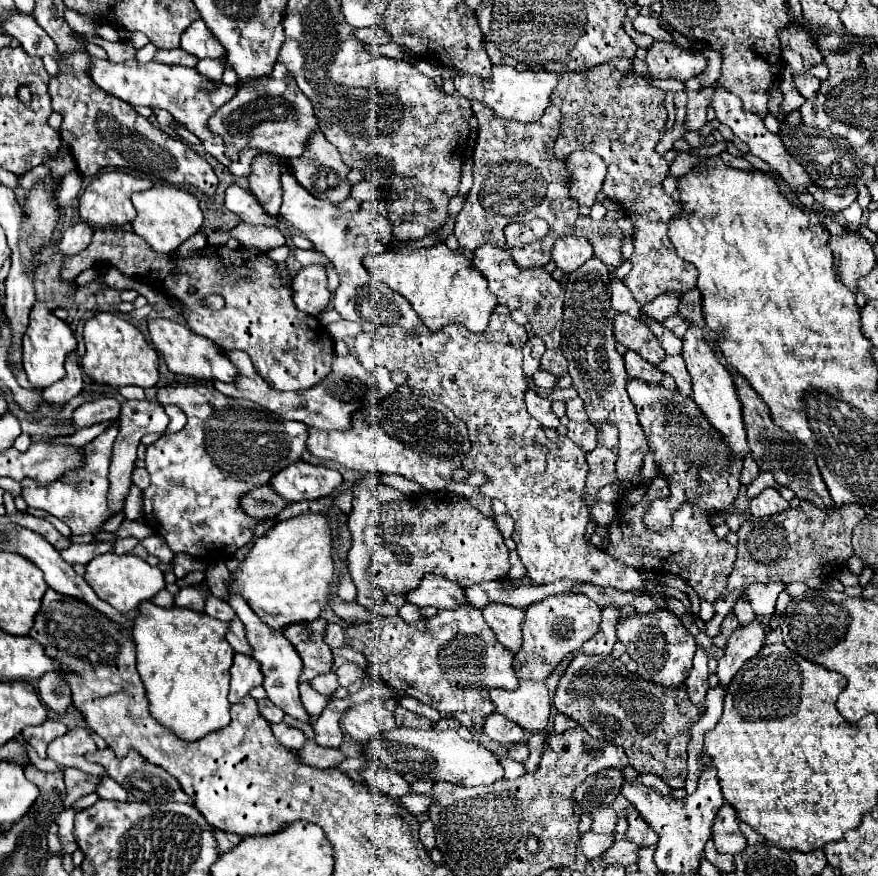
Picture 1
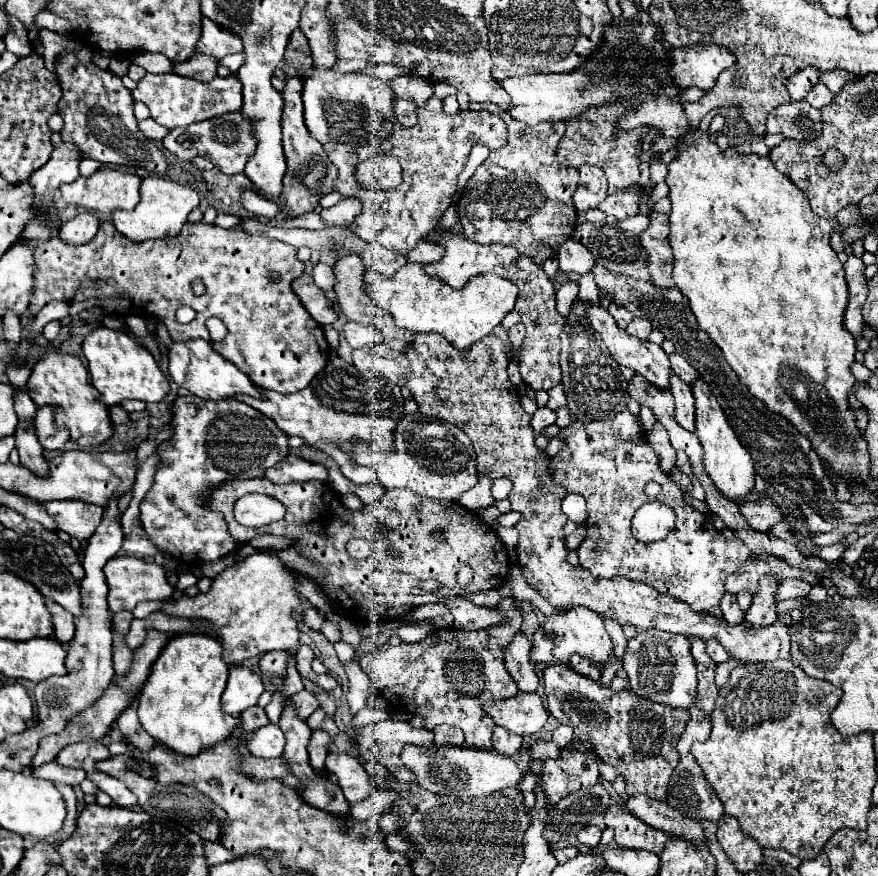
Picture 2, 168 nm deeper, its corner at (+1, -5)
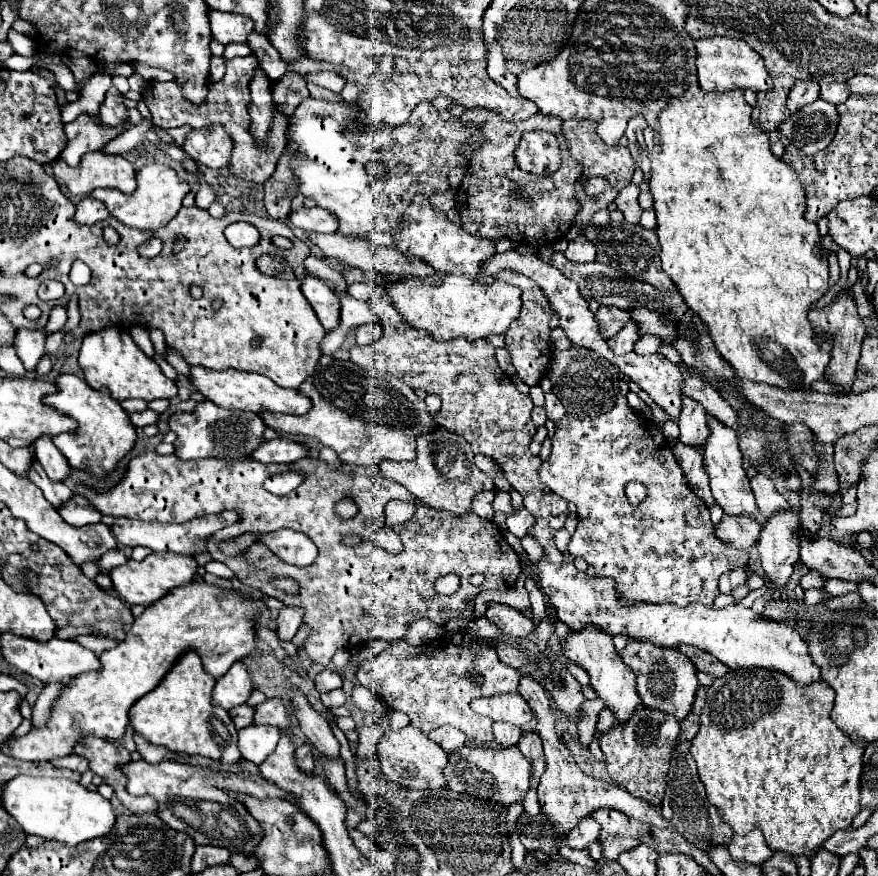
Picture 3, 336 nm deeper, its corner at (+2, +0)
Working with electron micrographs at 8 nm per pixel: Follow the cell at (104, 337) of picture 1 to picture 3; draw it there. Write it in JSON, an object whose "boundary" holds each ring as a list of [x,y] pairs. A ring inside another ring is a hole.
{"boundary":[[[108,327],[98,333],[84,335],[78,363],[84,371],[86,383],[94,389],[106,387],[110,391],[110,397],[116,401],[124,401],[130,397],[138,397],[144,401],[172,399],[178,393],[174,381],[168,379],[160,371],[160,367],[134,343],[134,339],[130,337],[130,333],[126,329]]]}

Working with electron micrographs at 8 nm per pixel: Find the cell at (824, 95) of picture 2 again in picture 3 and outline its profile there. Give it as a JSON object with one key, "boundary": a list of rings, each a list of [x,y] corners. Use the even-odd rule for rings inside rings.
{"boundary":[[[820,83],[820,99],[840,105],[850,95],[850,89],[846,83]]]}

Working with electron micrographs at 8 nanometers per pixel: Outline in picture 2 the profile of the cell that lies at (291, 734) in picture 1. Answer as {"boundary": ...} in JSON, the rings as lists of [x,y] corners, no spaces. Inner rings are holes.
{"boundary":[[[267,724],[255,730],[247,740],[247,750],[255,758],[279,758],[283,754],[285,736],[277,724]]]}

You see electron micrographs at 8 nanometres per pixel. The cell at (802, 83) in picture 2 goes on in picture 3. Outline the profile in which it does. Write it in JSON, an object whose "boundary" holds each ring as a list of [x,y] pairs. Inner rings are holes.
{"boundary":[[[796,81],[790,89],[790,97],[788,97],[788,109],[794,113],[798,111],[802,105],[816,101],[818,99],[818,83],[816,81]]]}

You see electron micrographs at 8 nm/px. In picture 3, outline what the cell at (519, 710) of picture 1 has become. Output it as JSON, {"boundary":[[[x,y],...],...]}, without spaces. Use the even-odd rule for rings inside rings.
{"boundary":[[[518,691],[494,697],[480,697],[474,699],[470,707],[480,715],[490,717],[492,721],[506,721],[518,727],[530,723],[534,717],[528,701]]]}

